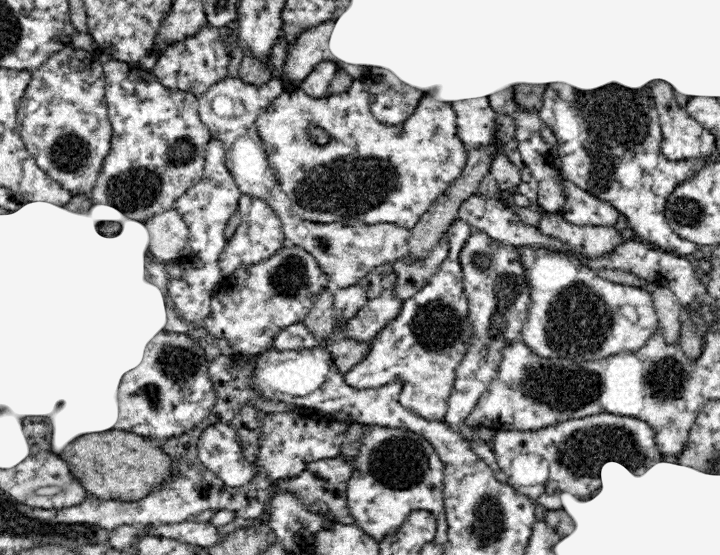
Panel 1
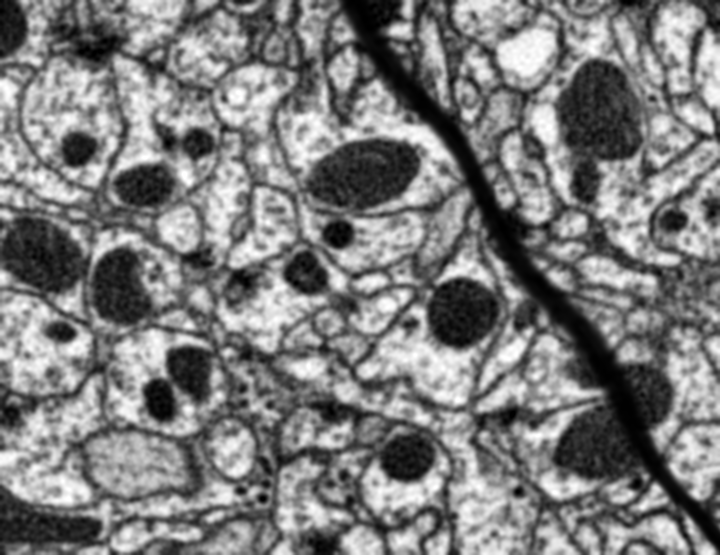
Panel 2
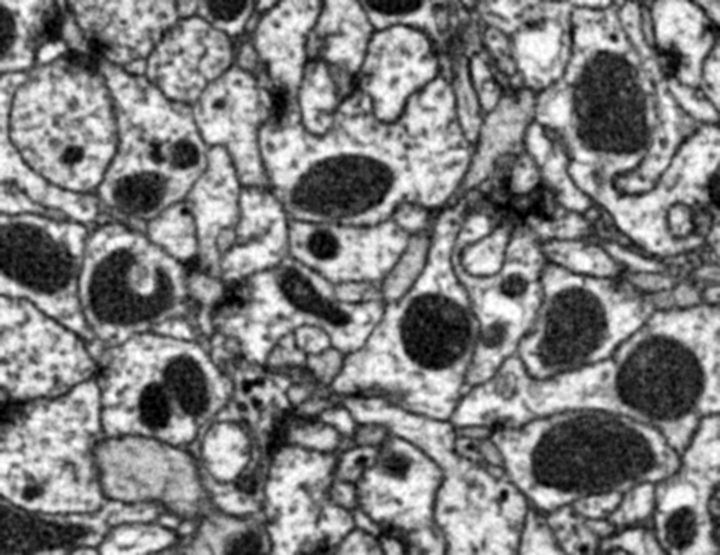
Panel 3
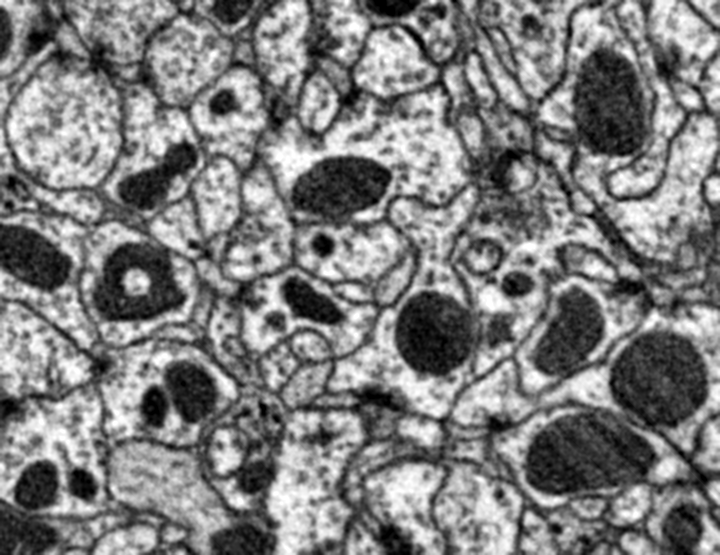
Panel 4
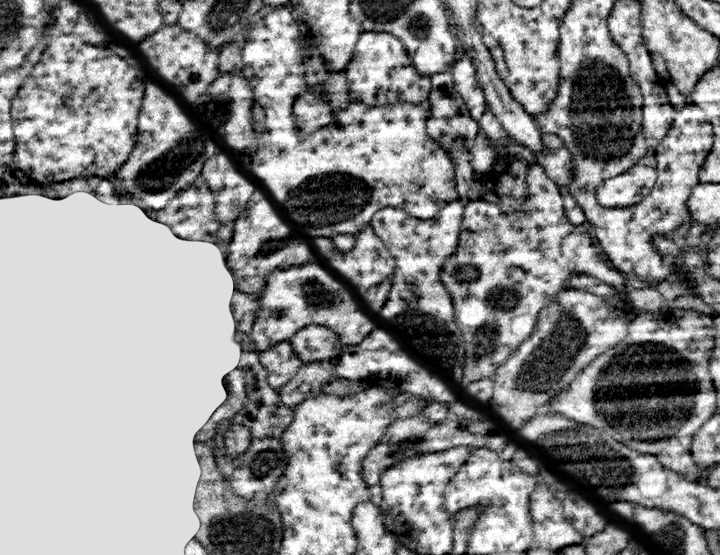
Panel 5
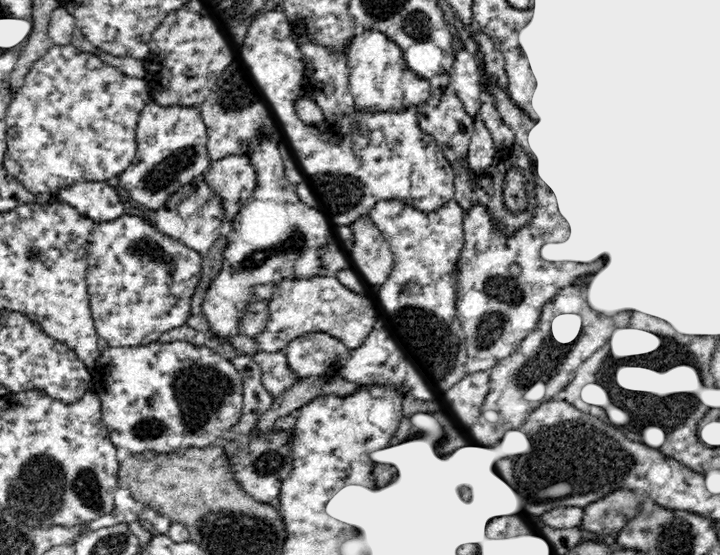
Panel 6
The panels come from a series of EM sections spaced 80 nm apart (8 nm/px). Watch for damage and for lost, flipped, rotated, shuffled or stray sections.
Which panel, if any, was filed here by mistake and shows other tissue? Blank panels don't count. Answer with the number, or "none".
none

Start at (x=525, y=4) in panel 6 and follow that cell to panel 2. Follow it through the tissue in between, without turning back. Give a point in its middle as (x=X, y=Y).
(x=590, y=115)

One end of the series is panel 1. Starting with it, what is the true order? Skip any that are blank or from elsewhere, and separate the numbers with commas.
1, 2, 3, 4, 5, 6

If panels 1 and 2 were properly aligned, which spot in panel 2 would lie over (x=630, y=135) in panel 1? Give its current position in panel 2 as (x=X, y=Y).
(x=618, y=143)

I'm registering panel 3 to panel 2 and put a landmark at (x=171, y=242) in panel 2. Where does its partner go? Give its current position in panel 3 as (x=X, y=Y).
(x=162, y=248)

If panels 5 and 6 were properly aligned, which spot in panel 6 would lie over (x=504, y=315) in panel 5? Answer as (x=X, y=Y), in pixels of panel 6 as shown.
(x=505, y=309)

